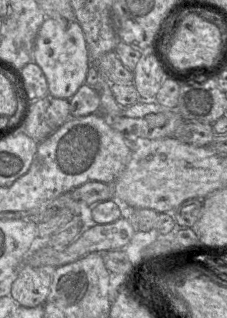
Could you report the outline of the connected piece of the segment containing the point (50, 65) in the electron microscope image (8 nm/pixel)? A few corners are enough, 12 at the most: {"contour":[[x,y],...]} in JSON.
{"contour":[[46,17],[32,61],[69,100],[92,65],[80,24]]}

